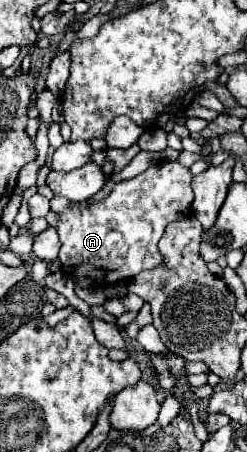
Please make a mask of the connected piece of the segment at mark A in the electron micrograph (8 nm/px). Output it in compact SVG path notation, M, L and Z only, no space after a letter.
M160 161L154 167L146 169L146 173L140 173L132 179L120 181L114 185L112 193L94 205L88 203L66 203L62 205L62 197L54 197L50 201L52 211L60 213L58 221L58 235L62 241L60 247L60 263L64 271L68 271L74 279L80 277L92 277L98 285L112 285L118 281L130 281L136 273L144 269L152 269L162 263L162 255L158 253L158 241L166 229L168 223L178 221L180 217L188 217L190 203L194 194L190 183L192 173L188 167L184 167L178 161Z

